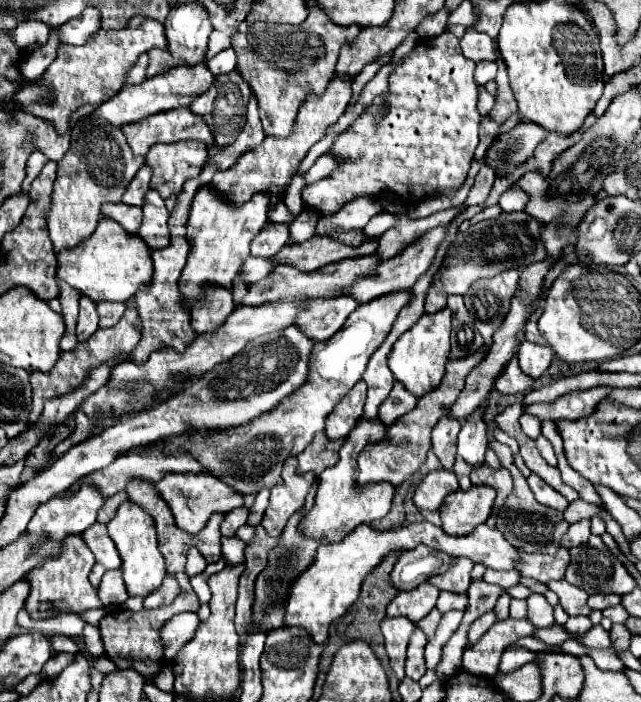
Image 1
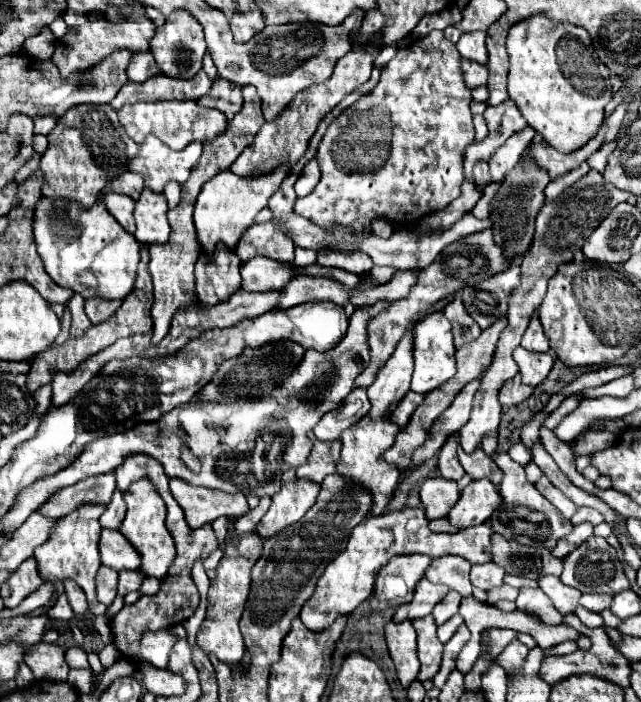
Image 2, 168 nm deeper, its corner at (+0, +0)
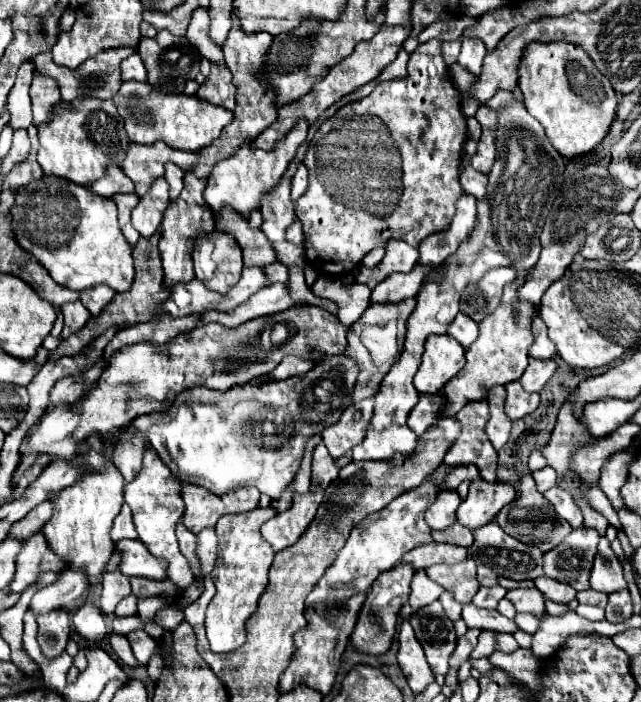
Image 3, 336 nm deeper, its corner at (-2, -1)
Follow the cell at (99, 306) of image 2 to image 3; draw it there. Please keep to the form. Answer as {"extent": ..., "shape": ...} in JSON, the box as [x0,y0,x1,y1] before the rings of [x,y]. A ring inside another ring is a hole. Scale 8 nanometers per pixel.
{"extent":[81,286,115,316],"shape":[[[93,286],[91,290],[81,292],[81,302],[91,312],[91,316],[99,316],[101,310],[107,306],[107,302],[113,300],[113,296],[115,296],[115,290],[111,290],[111,288]]]}

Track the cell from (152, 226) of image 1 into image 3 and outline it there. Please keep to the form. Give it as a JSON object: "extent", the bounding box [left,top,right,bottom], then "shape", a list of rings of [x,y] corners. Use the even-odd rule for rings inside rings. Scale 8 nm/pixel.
{"extent":[131,178,169,238],"shape":[[[157,178],[151,186],[151,190],[139,198],[139,204],[133,208],[131,212],[131,222],[133,228],[143,236],[143,238],[151,238],[157,228],[163,222],[167,204],[169,204],[169,184],[165,182],[165,178]]]}

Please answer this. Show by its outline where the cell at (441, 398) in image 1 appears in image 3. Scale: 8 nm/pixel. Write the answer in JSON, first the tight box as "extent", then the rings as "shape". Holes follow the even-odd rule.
{"extent":[441,278,535,418],"shape":[[[517,278],[515,282],[507,284],[505,290],[503,290],[503,298],[501,298],[499,308],[479,324],[479,338],[465,352],[467,364],[443,388],[443,410],[441,410],[443,418],[455,416],[463,408],[463,404],[467,404],[469,400],[487,398],[487,392],[493,386],[507,384],[511,380],[519,380],[523,370],[527,368],[527,358],[529,358],[527,350],[533,342],[533,338],[531,338],[531,316],[533,316],[535,308],[531,308],[529,302],[517,300],[517,288],[523,282],[525,282],[525,278]],[[513,308],[519,310],[517,318],[513,314]]]}

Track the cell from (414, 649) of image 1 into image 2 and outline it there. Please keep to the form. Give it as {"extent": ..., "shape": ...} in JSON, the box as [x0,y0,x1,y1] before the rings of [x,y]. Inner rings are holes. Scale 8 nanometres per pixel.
{"extent":[413,615,443,681],"shape":[[[433,615],[413,621],[413,627],[417,631],[417,647],[419,647],[419,661],[421,661],[419,681],[425,681],[435,677],[437,669],[441,667],[443,643],[437,637],[437,623]]]}

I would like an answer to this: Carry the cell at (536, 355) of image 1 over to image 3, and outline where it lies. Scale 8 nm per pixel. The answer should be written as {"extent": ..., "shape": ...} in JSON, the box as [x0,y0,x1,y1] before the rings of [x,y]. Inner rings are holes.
{"extent":[519,358,555,392],"shape":[[[529,358],[529,366],[525,368],[519,382],[527,392],[541,392],[541,388],[547,384],[547,380],[553,376],[553,372],[555,372],[555,360]]]}

